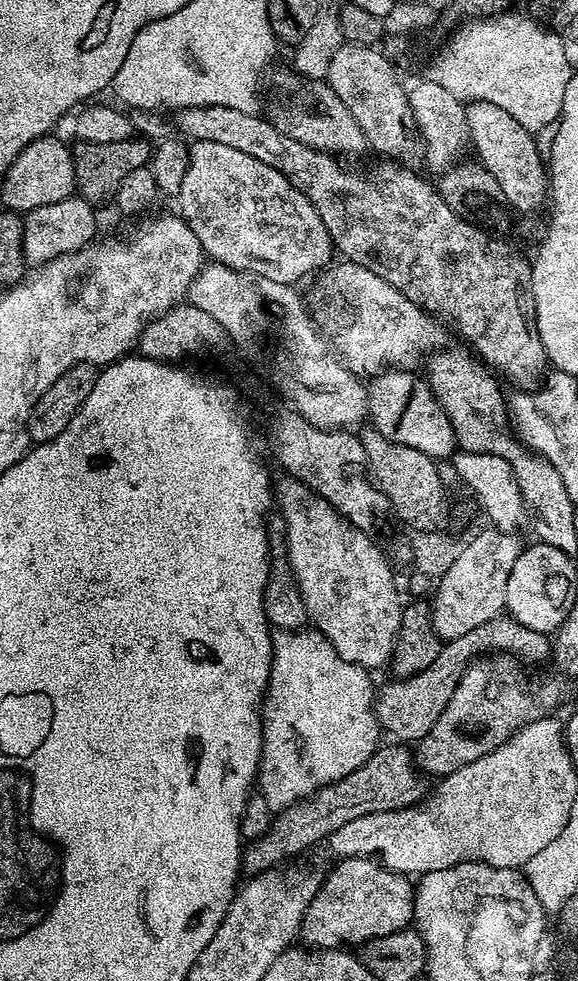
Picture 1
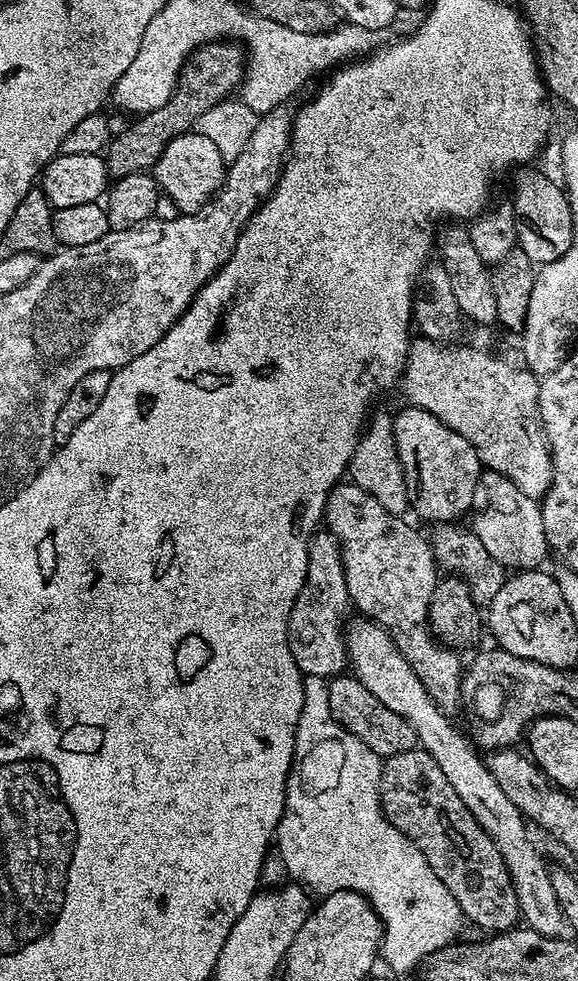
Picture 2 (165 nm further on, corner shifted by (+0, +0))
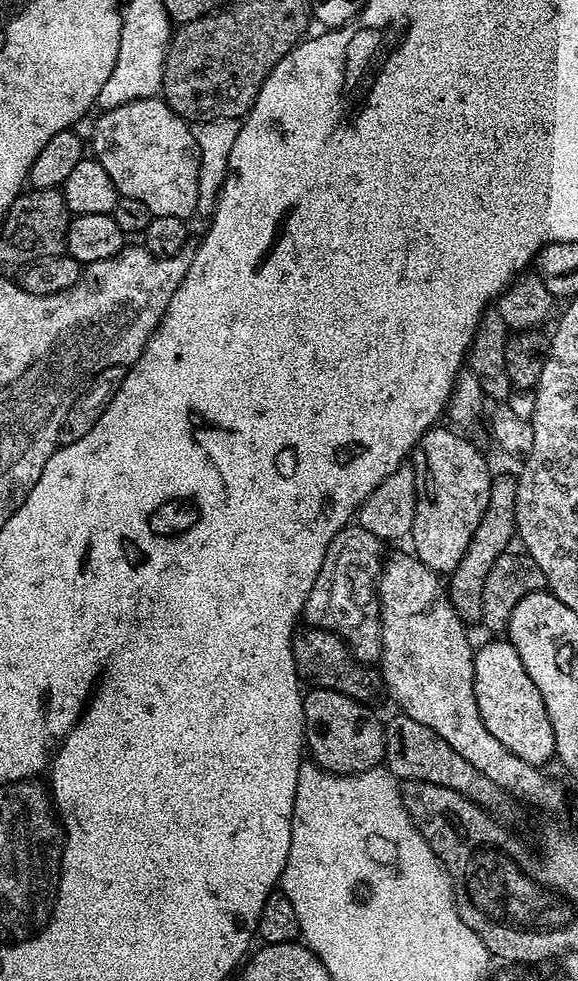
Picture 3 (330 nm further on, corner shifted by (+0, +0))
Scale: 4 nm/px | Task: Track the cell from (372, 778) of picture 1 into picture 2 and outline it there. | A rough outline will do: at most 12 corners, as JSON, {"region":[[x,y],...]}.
{"region":[[417,746],[380,808],[485,933],[521,919],[498,846]]}

